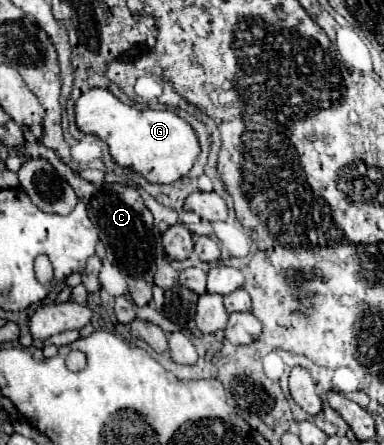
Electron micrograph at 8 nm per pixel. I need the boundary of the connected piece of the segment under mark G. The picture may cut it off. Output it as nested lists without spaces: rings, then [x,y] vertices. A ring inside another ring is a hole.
[[[90,89],[80,95],[80,99],[76,101],[76,125],[82,133],[90,133],[106,141],[114,163],[118,163],[120,167],[134,169],[138,175],[142,175],[150,183],[174,183],[176,179],[184,177],[192,169],[194,159],[198,157],[198,151],[200,151],[194,129],[176,113],[160,111],[160,109],[136,109],[136,107],[124,105],[108,89]]]

